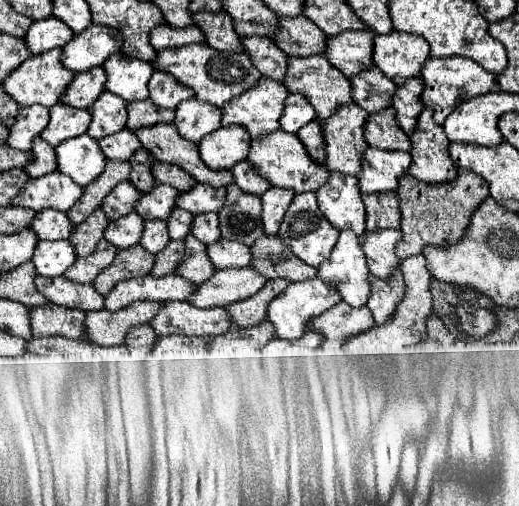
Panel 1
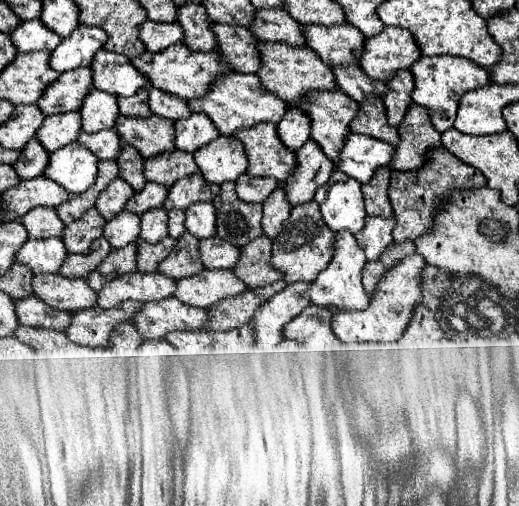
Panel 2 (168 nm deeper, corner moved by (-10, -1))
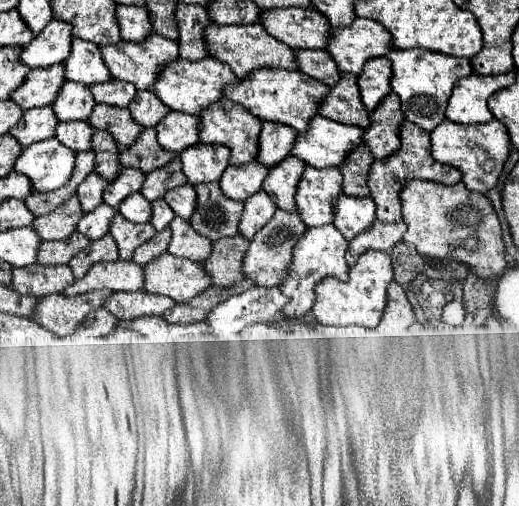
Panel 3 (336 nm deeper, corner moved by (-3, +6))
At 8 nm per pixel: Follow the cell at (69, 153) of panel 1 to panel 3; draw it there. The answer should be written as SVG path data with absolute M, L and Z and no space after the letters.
M53 137L23 147L13 171L29 177L33 193L41 193L63 187L73 173L73 161L75 153Z

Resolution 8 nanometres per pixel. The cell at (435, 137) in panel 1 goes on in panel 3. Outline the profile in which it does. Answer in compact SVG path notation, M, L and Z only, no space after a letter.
M389 93L377 109L369 113L369 127L365 127L363 143L369 147L375 159L385 159L399 149L397 125L403 123L403 113L399 109L399 97Z

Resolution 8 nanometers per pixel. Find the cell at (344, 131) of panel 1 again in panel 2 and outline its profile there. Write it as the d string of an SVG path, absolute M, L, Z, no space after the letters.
M314 92L308 102L300 104L304 112L308 112L312 120L312 138L320 144L322 152L336 160L340 156L340 144L344 144L344 136L348 136L348 124L360 112L360 104L344 92Z

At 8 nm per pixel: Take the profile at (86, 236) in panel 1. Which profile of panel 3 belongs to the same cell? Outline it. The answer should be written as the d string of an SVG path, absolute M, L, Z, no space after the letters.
M73 195L67 201L63 201L53 213L37 217L33 221L33 231L43 239L43 241L57 241L57 239L67 239L75 233L75 225L81 219L83 211L79 205L79 199Z

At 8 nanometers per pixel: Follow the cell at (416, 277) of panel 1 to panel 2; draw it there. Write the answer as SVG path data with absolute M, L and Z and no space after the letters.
M412 254L406 260L400 260L380 280L376 286L376 296L372 296L370 306L362 312L358 310L342 310L332 320L332 330L342 342L354 344L354 342L398 342L404 334L404 328L408 328L412 320L412 312L416 310L416 304L422 304L422 284L420 284L420 272L424 272L426 260L420 254Z

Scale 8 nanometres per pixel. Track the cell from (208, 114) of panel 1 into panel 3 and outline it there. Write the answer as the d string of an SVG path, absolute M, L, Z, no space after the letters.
M171 111L155 129L161 149L171 153L181 153L183 149L199 143L199 119L189 113Z

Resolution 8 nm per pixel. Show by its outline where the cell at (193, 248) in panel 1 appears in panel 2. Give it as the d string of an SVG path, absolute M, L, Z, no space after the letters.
M184 232L184 236L178 240L178 246L170 252L168 260L164 260L158 268L158 272L182 280L196 272L202 272L204 264L200 264L200 252L198 252L198 238L190 232Z

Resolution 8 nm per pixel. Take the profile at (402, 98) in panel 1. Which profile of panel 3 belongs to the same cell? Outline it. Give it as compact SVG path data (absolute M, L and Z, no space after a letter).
M387 57L369 59L359 73L357 85L361 89L361 103L367 111L373 111L381 99L391 91L391 61Z

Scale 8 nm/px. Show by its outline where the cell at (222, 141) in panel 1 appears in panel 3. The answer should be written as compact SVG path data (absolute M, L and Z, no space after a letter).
M197 143L179 155L189 185L219 181L229 165L229 149L225 145Z

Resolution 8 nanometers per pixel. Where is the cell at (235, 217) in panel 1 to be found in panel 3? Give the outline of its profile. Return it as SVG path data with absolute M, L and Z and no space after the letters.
M201 183L195 189L197 189L197 205L193 217L189 219L191 227L197 233L209 237L211 241L237 235L243 203L227 199L221 193L219 183Z

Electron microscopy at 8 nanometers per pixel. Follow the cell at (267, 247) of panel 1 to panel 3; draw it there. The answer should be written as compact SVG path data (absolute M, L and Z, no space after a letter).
M241 235L213 241L213 251L203 261L203 267L209 273L215 287L227 287L245 279L241 273L241 261L247 247L249 239Z

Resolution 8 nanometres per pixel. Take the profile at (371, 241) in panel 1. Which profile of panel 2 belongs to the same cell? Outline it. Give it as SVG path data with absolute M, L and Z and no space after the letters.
M368 216L366 218L366 226L362 232L356 234L358 244L364 248L366 258L378 260L384 250L394 242L392 240L392 228L394 228L396 220L394 218L380 218L380 216Z

